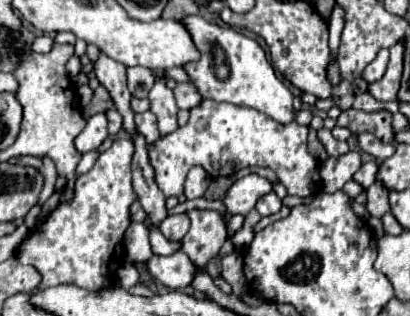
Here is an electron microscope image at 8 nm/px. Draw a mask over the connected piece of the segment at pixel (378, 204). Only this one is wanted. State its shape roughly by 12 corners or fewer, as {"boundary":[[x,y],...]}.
{"boundary":[[380,179],[366,189],[366,209],[374,217],[390,211],[388,189]]}

